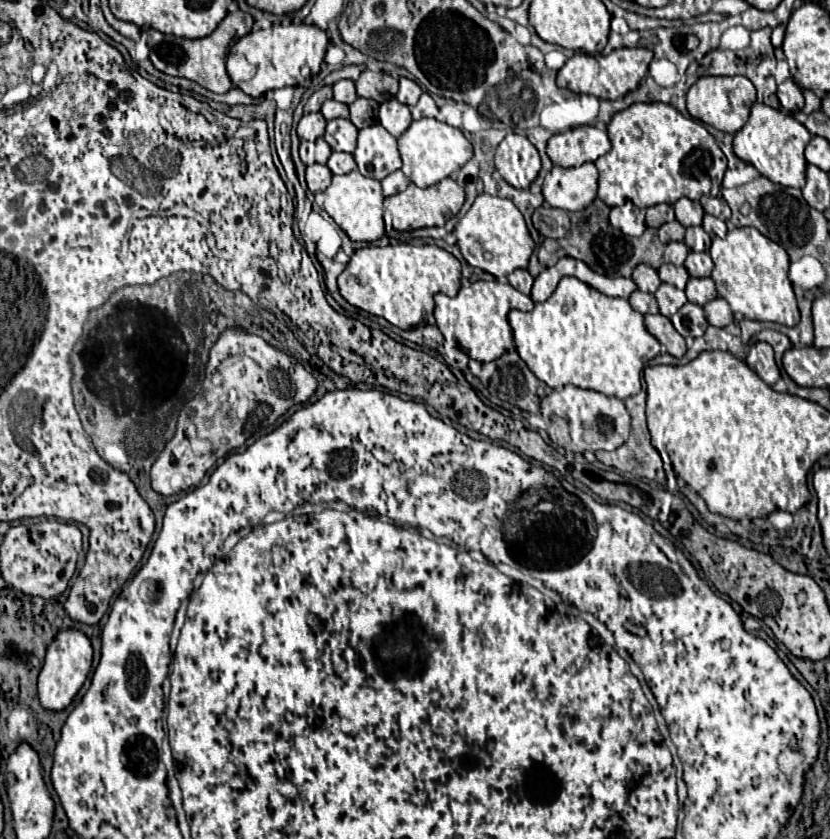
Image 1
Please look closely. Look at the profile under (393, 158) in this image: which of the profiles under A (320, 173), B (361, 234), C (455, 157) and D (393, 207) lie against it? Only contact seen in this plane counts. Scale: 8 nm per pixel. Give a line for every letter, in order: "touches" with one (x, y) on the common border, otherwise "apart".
A: apart
B: touches (368, 176)
C: touches (399, 153)
D: apart

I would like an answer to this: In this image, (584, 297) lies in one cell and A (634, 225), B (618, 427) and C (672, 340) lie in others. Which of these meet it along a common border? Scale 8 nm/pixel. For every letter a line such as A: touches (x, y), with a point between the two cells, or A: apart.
A: apart
B: touches (590, 390)
C: touches (652, 334)

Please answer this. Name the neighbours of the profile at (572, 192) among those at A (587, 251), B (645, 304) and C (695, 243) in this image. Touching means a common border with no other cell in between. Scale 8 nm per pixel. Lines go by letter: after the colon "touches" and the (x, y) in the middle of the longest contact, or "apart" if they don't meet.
A: touches (580, 210)
B: apart
C: apart

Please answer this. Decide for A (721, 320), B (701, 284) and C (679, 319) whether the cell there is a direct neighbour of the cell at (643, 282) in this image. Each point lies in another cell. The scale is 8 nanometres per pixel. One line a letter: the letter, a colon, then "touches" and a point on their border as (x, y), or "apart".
A: apart
B: apart
C: apart

